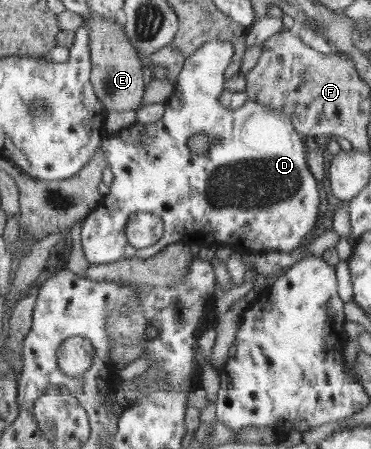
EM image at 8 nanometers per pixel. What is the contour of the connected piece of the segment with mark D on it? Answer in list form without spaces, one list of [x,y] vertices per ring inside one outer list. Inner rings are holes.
[[[213,41],[208,42],[207,45],[203,45],[194,54],[186,58],[184,68],[175,81],[175,98],[167,101],[164,116],[159,122],[147,125],[135,123],[119,132],[108,132],[108,134],[111,133],[111,136],[108,134],[105,135],[99,150],[103,150],[106,153],[114,181],[109,188],[108,194],[101,200],[101,205],[86,217],[81,228],[80,244],[89,263],[101,265],[101,263],[113,263],[133,257],[147,259],[157,255],[157,253],[164,250],[171,243],[177,243],[178,241],[192,241],[197,246],[221,245],[222,243],[226,243],[233,251],[236,250],[243,255],[251,252],[259,254],[265,251],[293,251],[305,245],[305,239],[311,235],[311,231],[317,225],[323,190],[317,179],[313,177],[313,173],[309,171],[304,136],[302,133],[299,133],[294,121],[285,112],[273,109],[271,106],[264,106],[258,101],[249,100],[248,103],[244,103],[240,108],[236,109],[231,109],[231,105],[221,105],[219,97],[221,97],[221,93],[227,93],[227,67],[229,67],[233,55],[235,55],[235,47],[227,41]],[[197,133],[204,133],[211,139],[206,153],[195,154],[195,149],[189,149],[189,145],[187,145],[189,139],[193,135],[197,135]],[[139,212],[151,212],[160,215],[164,219],[164,236],[155,245],[148,248],[125,247],[125,228],[130,223],[130,216]]]

